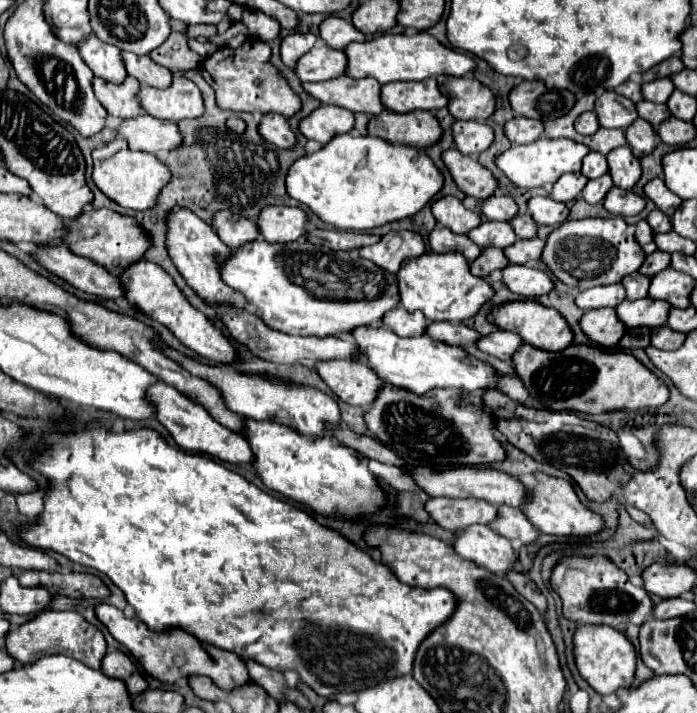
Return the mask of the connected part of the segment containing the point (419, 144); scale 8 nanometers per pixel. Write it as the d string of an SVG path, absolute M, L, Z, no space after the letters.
M385 110L371 120L369 132L391 144L409 144L415 148L429 148L443 136L437 116L427 110L415 110L407 114Z

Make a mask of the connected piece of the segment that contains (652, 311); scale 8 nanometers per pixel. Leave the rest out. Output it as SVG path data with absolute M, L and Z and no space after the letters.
M625 300L623 304L617 306L617 314L627 324L627 328L637 328L637 326L647 326L647 328L657 328L667 322L667 312L671 310L671 304L665 304L663 300Z

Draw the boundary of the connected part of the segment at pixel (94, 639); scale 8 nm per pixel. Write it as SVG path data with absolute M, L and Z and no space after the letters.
M55 610L41 612L27 624L11 628L5 640L7 640L5 644L7 652L21 664L31 664L43 656L63 654L87 664L89 668L99 670L101 660L107 654L107 642L103 638L103 632L95 624L89 624L79 612L55 612Z

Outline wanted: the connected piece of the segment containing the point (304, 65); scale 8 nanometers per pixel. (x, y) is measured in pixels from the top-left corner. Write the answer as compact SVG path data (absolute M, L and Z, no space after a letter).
M319 44L299 60L295 74L301 78L301 82L339 78L347 74L347 56L343 50L333 50L325 44Z

